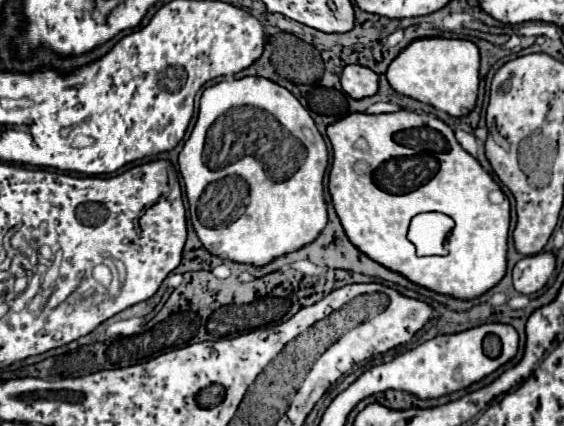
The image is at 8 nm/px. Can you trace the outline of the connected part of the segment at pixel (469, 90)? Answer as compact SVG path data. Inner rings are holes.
M418 38L392 60L386 78L390 86L404 96L426 102L450 116L464 116L476 104L478 68L480 52L474 42L460 38Z

